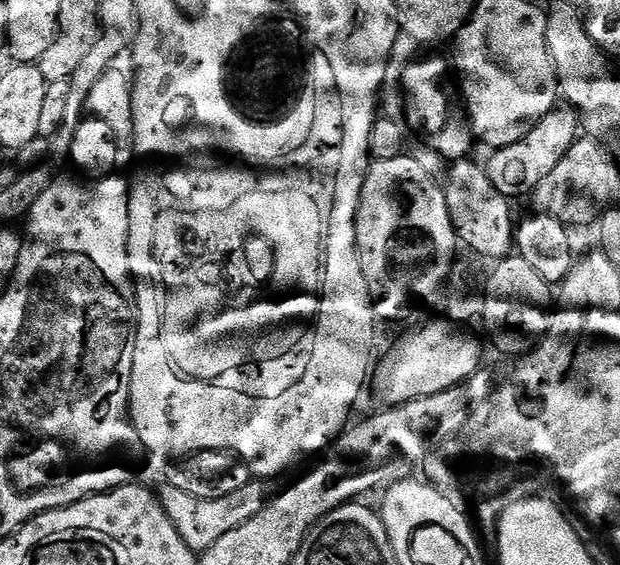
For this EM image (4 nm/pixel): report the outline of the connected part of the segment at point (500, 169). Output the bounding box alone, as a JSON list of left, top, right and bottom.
[486,107,581,197]

